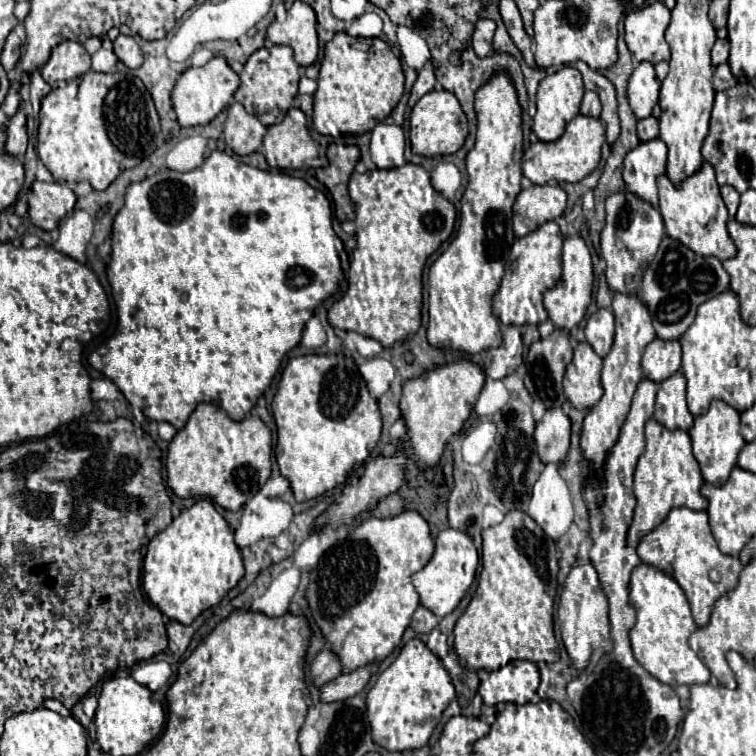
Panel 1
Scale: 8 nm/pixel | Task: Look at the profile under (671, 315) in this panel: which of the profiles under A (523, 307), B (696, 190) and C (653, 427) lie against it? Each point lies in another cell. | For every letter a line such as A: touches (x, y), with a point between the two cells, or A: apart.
A: apart
B: touches (692, 250)
C: apart

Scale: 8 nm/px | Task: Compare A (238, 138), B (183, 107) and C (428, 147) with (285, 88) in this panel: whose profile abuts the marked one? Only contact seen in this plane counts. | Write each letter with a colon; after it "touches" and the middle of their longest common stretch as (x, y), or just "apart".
A: touches (251, 114)
B: touches (237, 88)
C: apart

